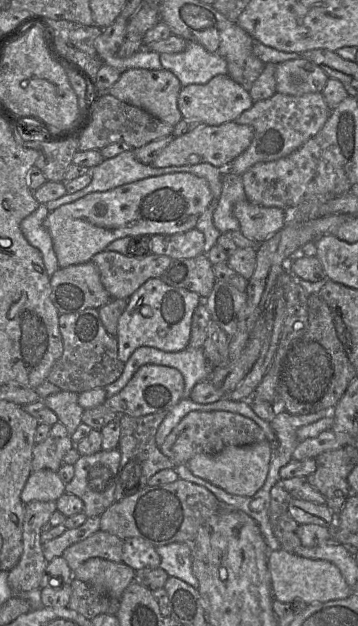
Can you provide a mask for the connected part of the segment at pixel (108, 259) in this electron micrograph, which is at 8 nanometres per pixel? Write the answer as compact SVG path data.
M109 250L91 258L112 299L128 299L147 280L160 278L172 261L166 255L127 256Z

